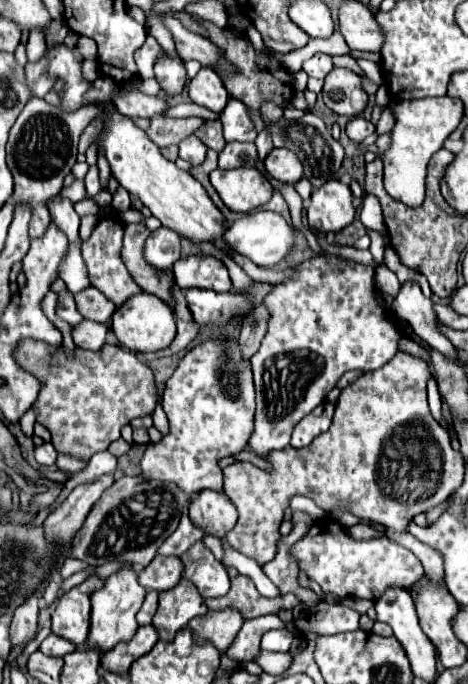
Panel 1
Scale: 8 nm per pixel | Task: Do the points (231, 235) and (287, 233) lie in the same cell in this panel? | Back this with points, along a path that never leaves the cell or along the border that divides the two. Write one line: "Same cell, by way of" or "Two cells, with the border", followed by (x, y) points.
Same cell, by way of (259, 233)

